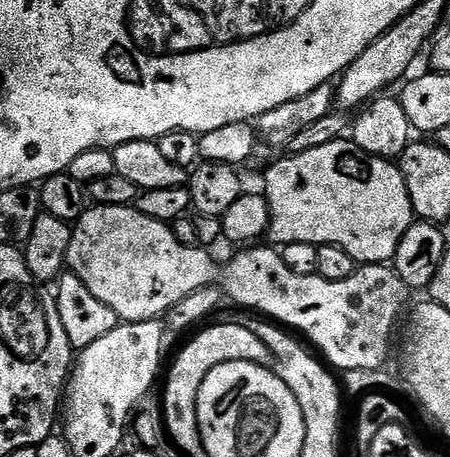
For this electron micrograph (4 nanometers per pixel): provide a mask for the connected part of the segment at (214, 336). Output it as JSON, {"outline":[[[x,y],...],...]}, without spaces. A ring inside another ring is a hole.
{"outline":[[[221,322],[218,326],[206,325],[206,330],[198,329],[193,339],[182,348],[173,362],[173,367],[164,375],[165,391],[163,402],[173,402],[177,394],[193,394],[194,400],[199,400],[199,388],[203,380],[207,380],[207,372],[211,368],[219,368],[219,364],[228,362],[254,362],[260,366],[269,366],[271,355],[267,344],[259,340],[259,336],[253,331],[252,325],[240,326],[237,322]]]}

